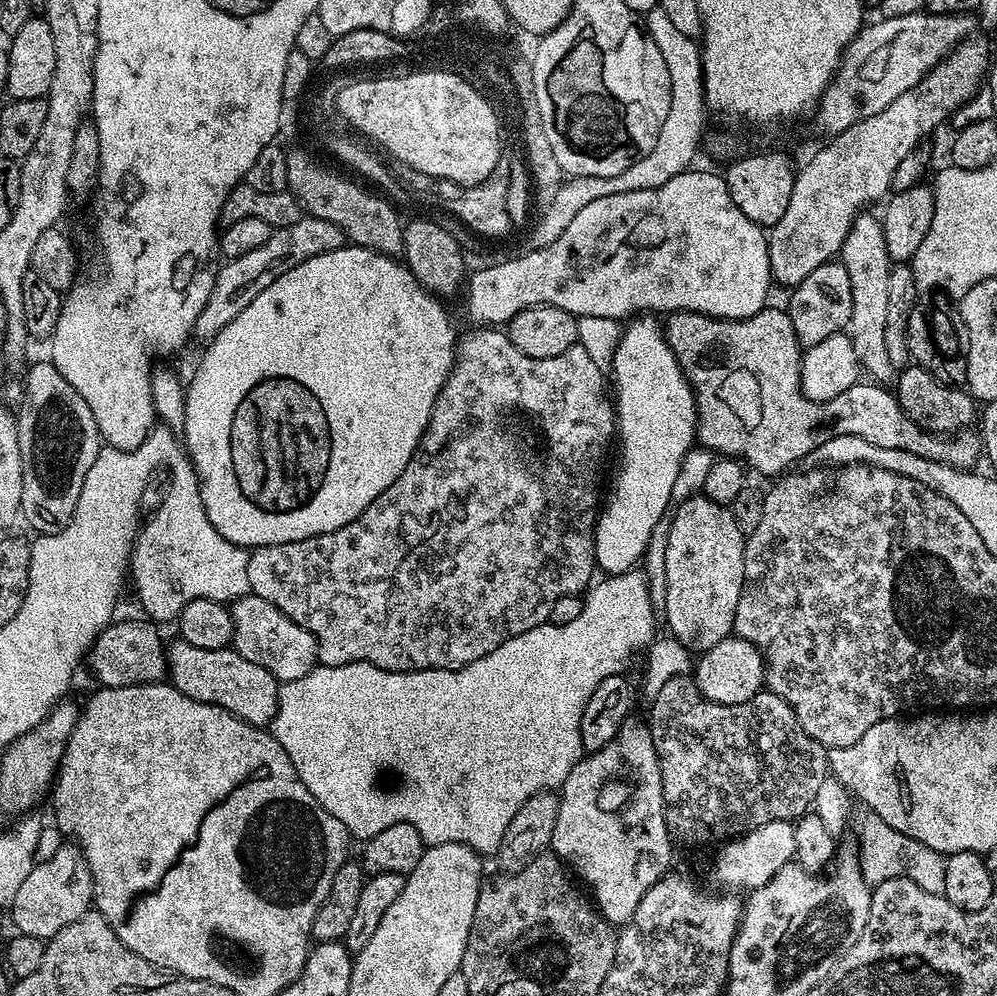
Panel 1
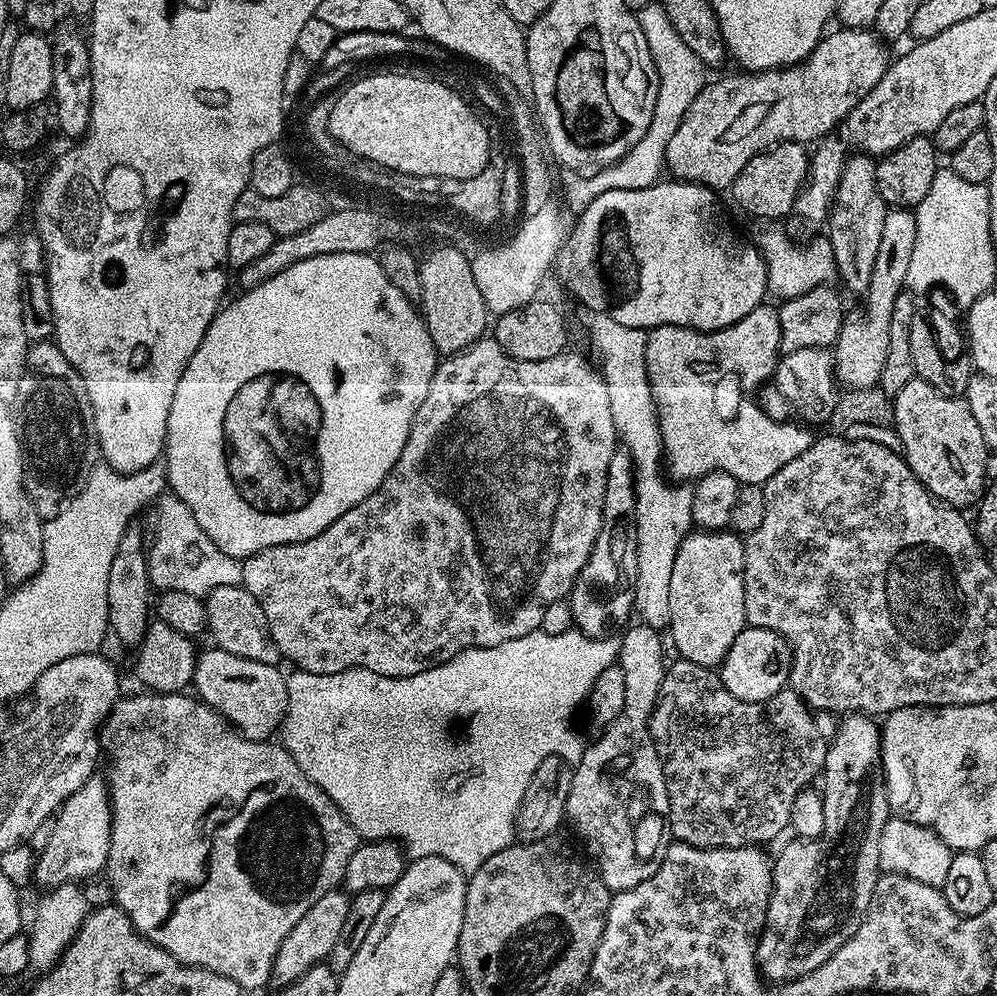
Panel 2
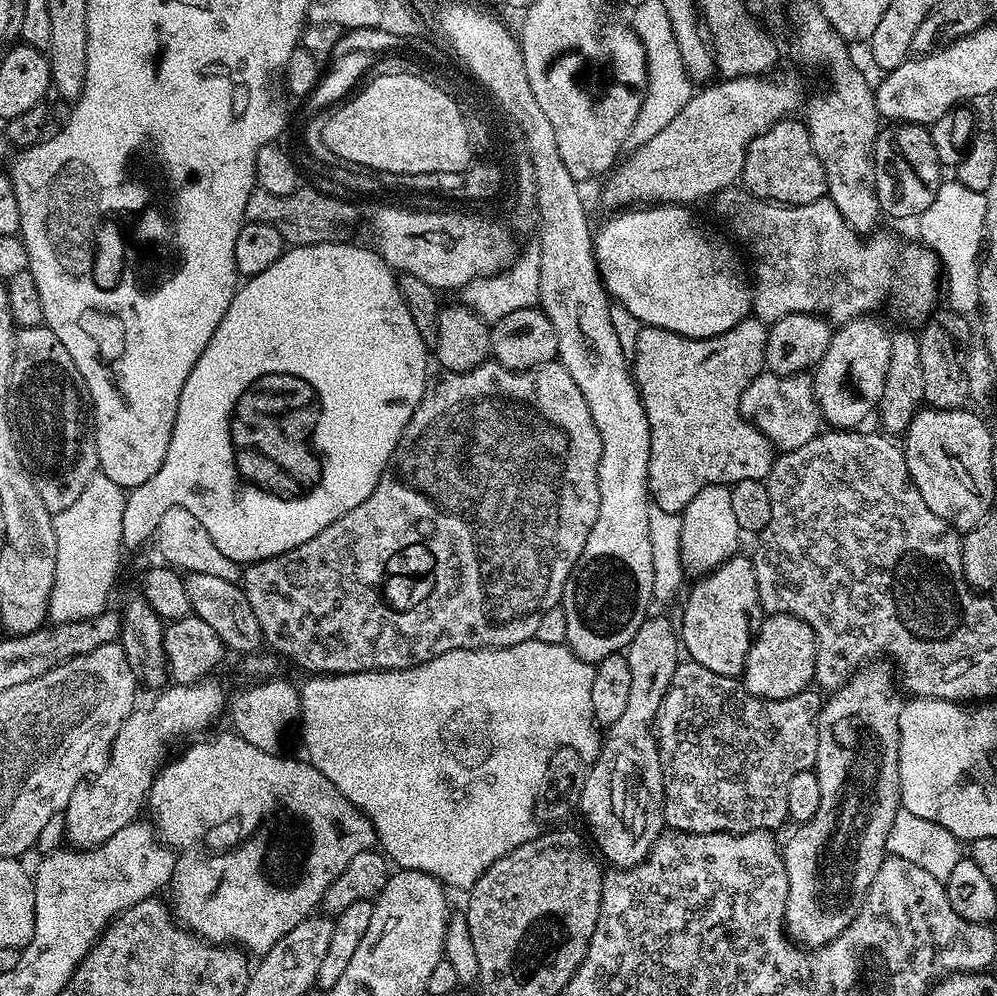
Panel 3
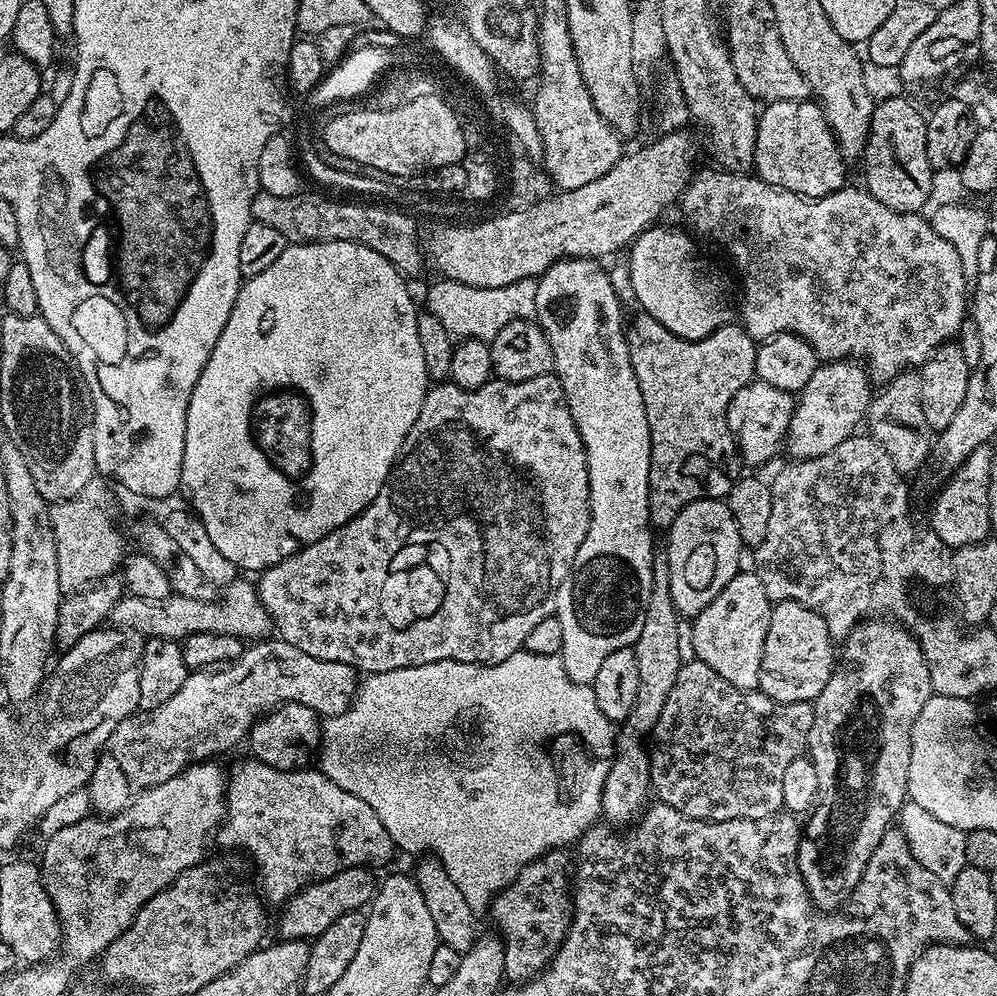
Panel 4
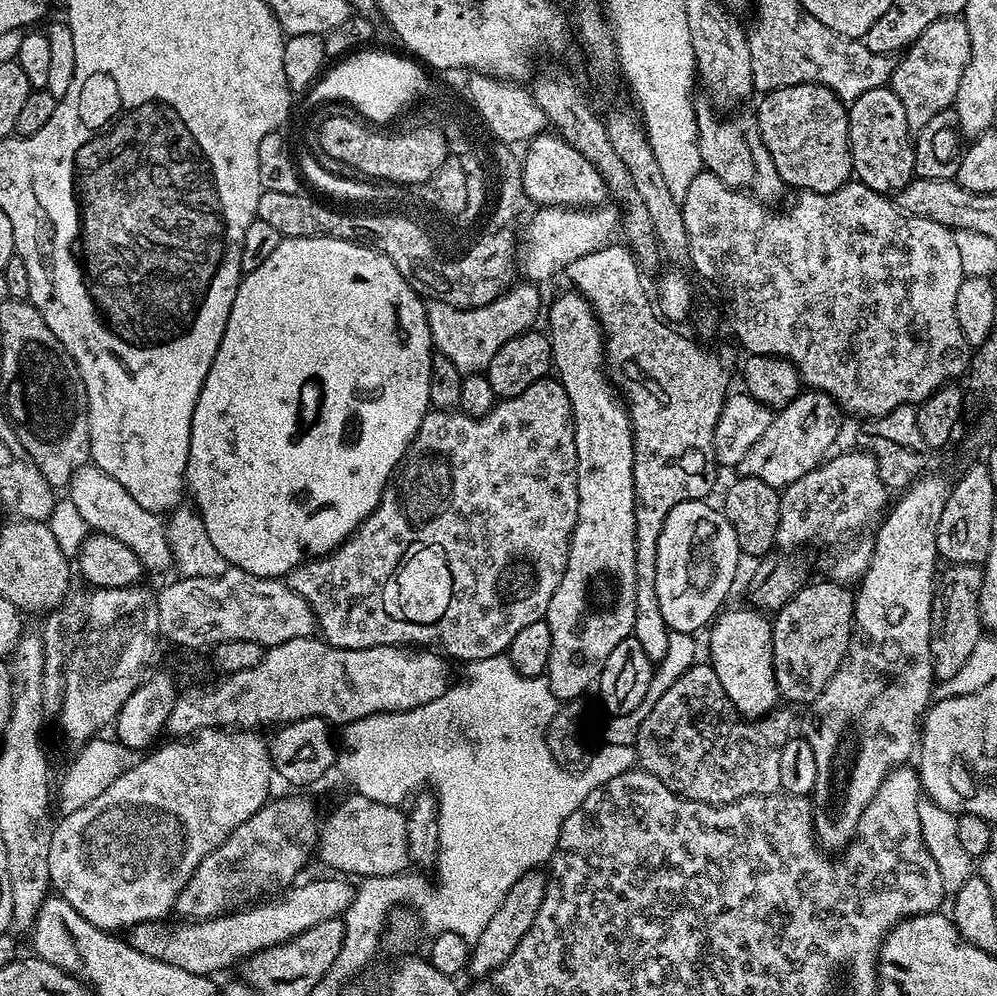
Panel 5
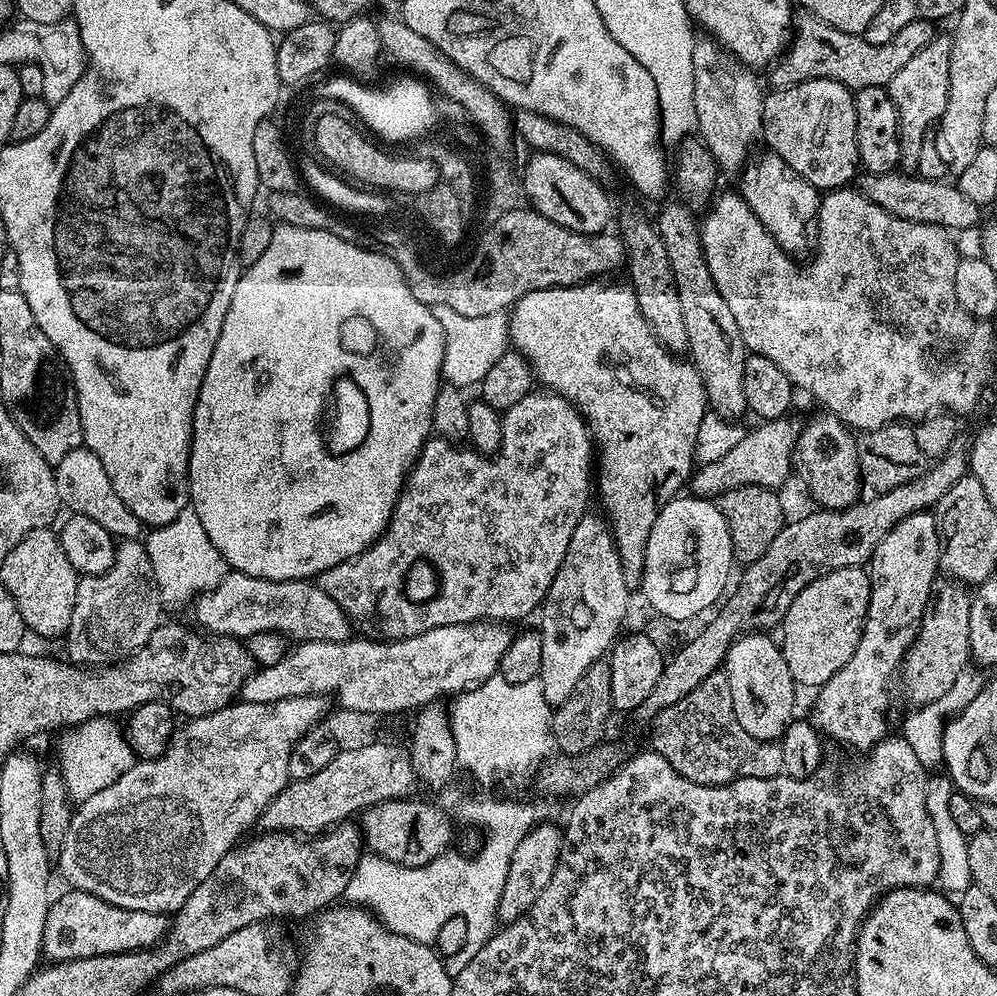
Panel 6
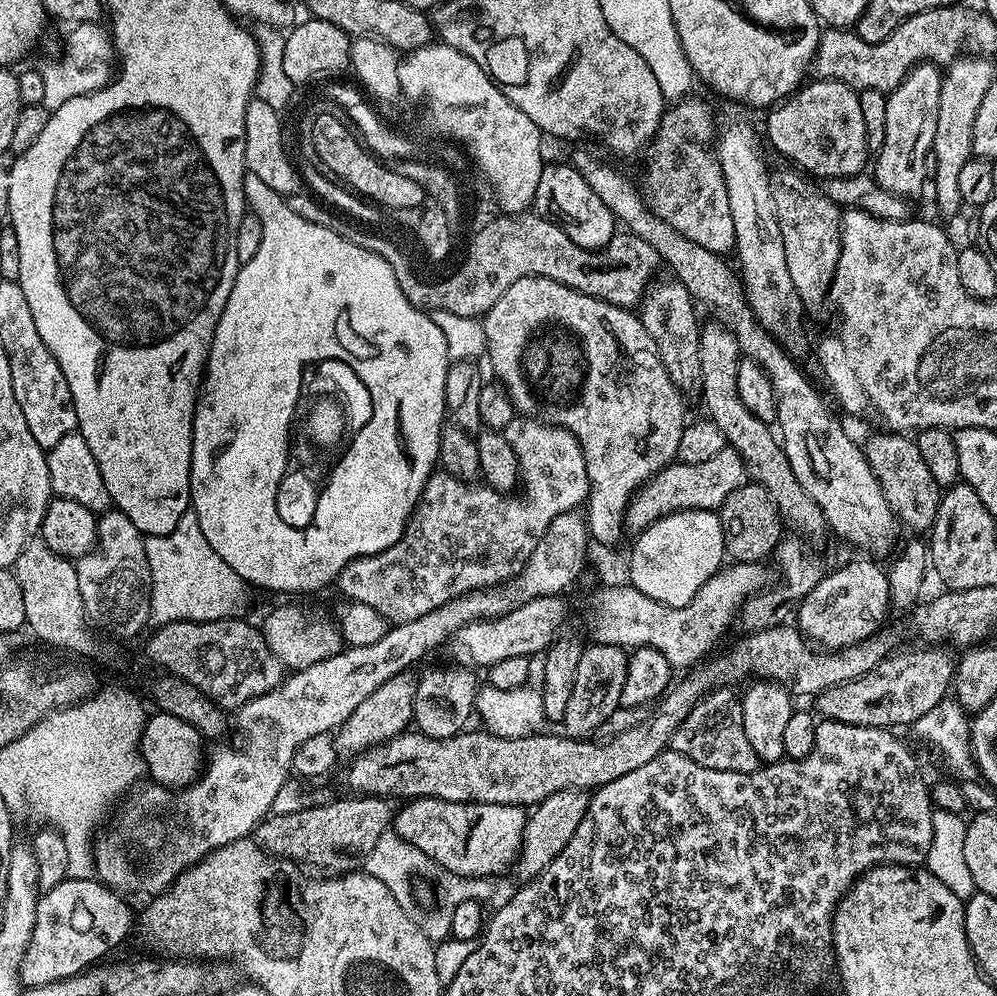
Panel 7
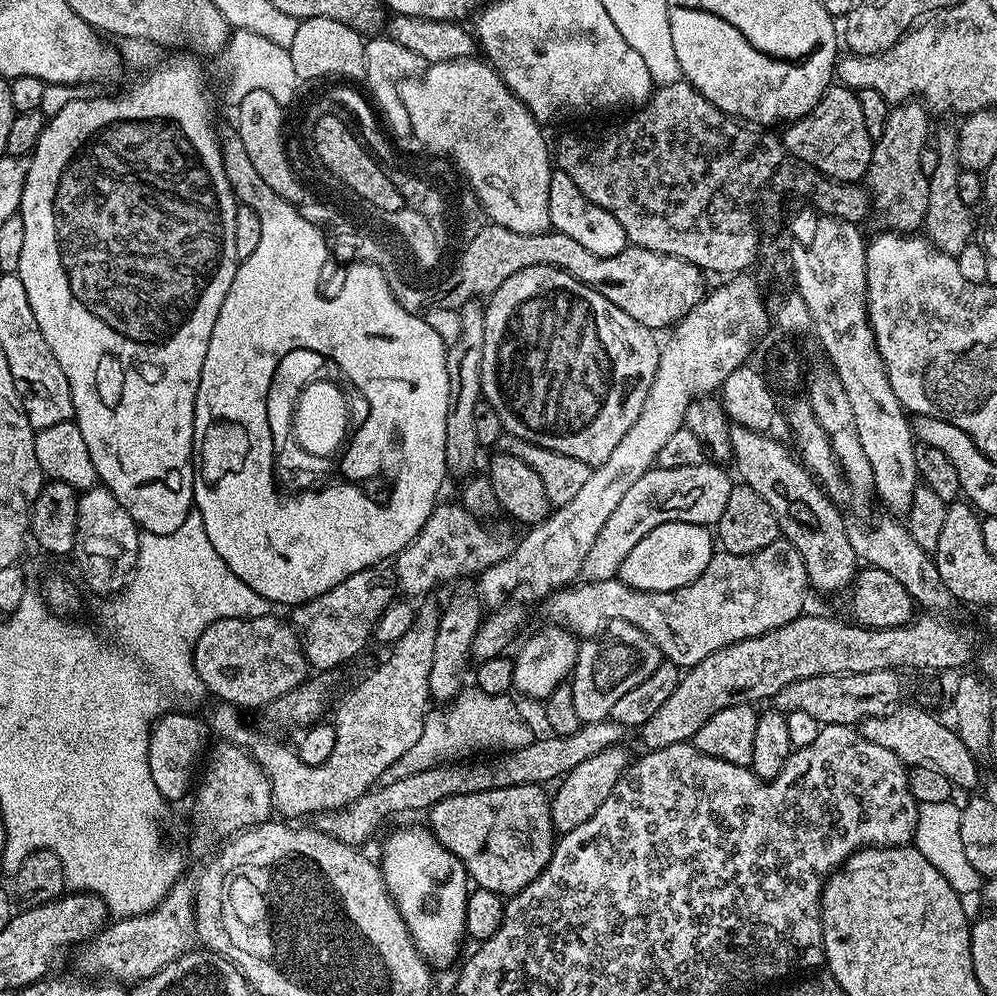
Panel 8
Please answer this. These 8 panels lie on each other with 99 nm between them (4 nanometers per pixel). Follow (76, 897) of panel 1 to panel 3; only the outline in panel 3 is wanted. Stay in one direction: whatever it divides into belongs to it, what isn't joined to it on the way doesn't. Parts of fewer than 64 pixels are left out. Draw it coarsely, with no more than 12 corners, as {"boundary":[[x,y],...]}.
{"boundary":[[212,678],[133,708],[70,794],[71,847],[133,823],[169,755],[226,712]]}

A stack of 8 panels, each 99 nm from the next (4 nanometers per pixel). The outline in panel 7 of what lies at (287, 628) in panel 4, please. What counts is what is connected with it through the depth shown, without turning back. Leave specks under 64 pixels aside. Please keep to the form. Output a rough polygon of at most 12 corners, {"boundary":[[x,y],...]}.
{"boundary":[[518,414],[524,490],[433,472],[345,599],[404,623],[522,571],[587,501],[578,438]]}

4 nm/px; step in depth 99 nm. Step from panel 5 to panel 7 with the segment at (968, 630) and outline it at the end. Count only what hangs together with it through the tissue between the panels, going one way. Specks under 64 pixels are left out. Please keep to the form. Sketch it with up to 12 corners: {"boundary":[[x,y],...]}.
{"boundary":[[944,646],[893,651],[815,697],[823,719],[900,730],[949,695]]}

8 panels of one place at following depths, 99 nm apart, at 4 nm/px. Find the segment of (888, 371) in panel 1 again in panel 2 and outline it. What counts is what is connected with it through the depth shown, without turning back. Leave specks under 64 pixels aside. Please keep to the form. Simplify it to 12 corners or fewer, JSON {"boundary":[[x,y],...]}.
{"boundary":[[845,159],[826,221],[836,271],[867,293],[889,205],[877,161]]}

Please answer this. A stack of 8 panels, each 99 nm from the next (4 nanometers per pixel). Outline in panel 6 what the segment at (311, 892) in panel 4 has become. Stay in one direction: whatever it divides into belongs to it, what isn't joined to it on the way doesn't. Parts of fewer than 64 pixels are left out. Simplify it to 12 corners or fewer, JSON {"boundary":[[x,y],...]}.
{"boundary":[[67,891],[46,914],[49,961],[143,952],[167,915]]}

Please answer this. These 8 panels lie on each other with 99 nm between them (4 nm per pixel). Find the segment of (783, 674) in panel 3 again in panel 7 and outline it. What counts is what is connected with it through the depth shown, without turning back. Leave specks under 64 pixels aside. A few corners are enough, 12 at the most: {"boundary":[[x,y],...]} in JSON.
{"boundary":[[872,561],[831,569],[794,620],[824,650],[885,627],[888,574]]}

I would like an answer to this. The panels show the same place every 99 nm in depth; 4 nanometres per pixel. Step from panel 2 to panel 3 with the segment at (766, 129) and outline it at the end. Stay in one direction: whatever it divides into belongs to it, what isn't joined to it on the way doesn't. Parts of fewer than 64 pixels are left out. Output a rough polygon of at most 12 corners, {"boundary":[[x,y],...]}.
{"boundary":[[798,77],[720,78],[607,177],[609,202],[692,206],[799,113]]}

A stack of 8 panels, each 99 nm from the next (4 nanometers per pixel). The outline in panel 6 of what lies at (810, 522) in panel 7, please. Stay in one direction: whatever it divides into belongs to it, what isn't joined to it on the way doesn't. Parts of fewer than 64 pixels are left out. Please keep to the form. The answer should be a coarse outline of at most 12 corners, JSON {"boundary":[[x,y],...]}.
{"boundary":[[697,217],[654,223],[682,302],[687,355],[709,409],[748,412],[750,353],[700,249]]}

